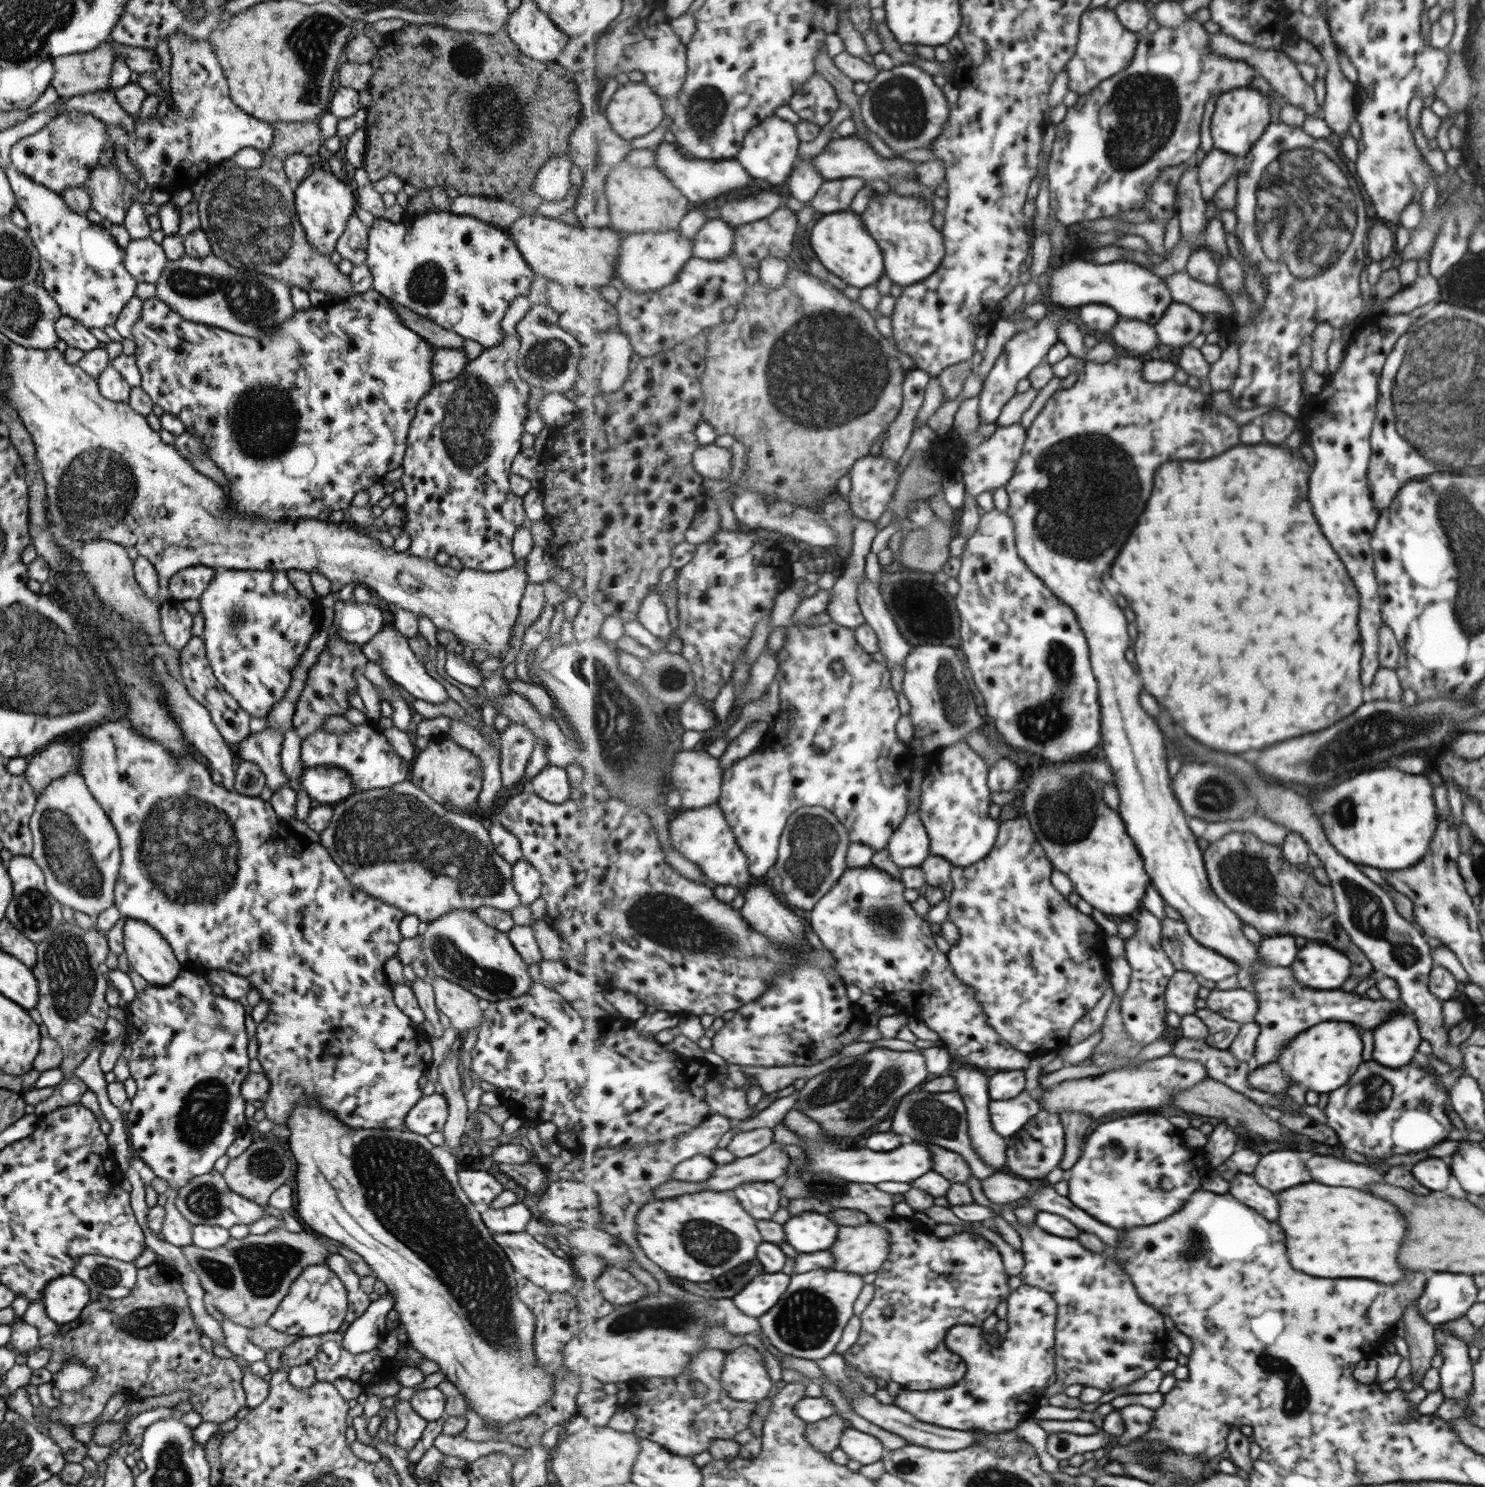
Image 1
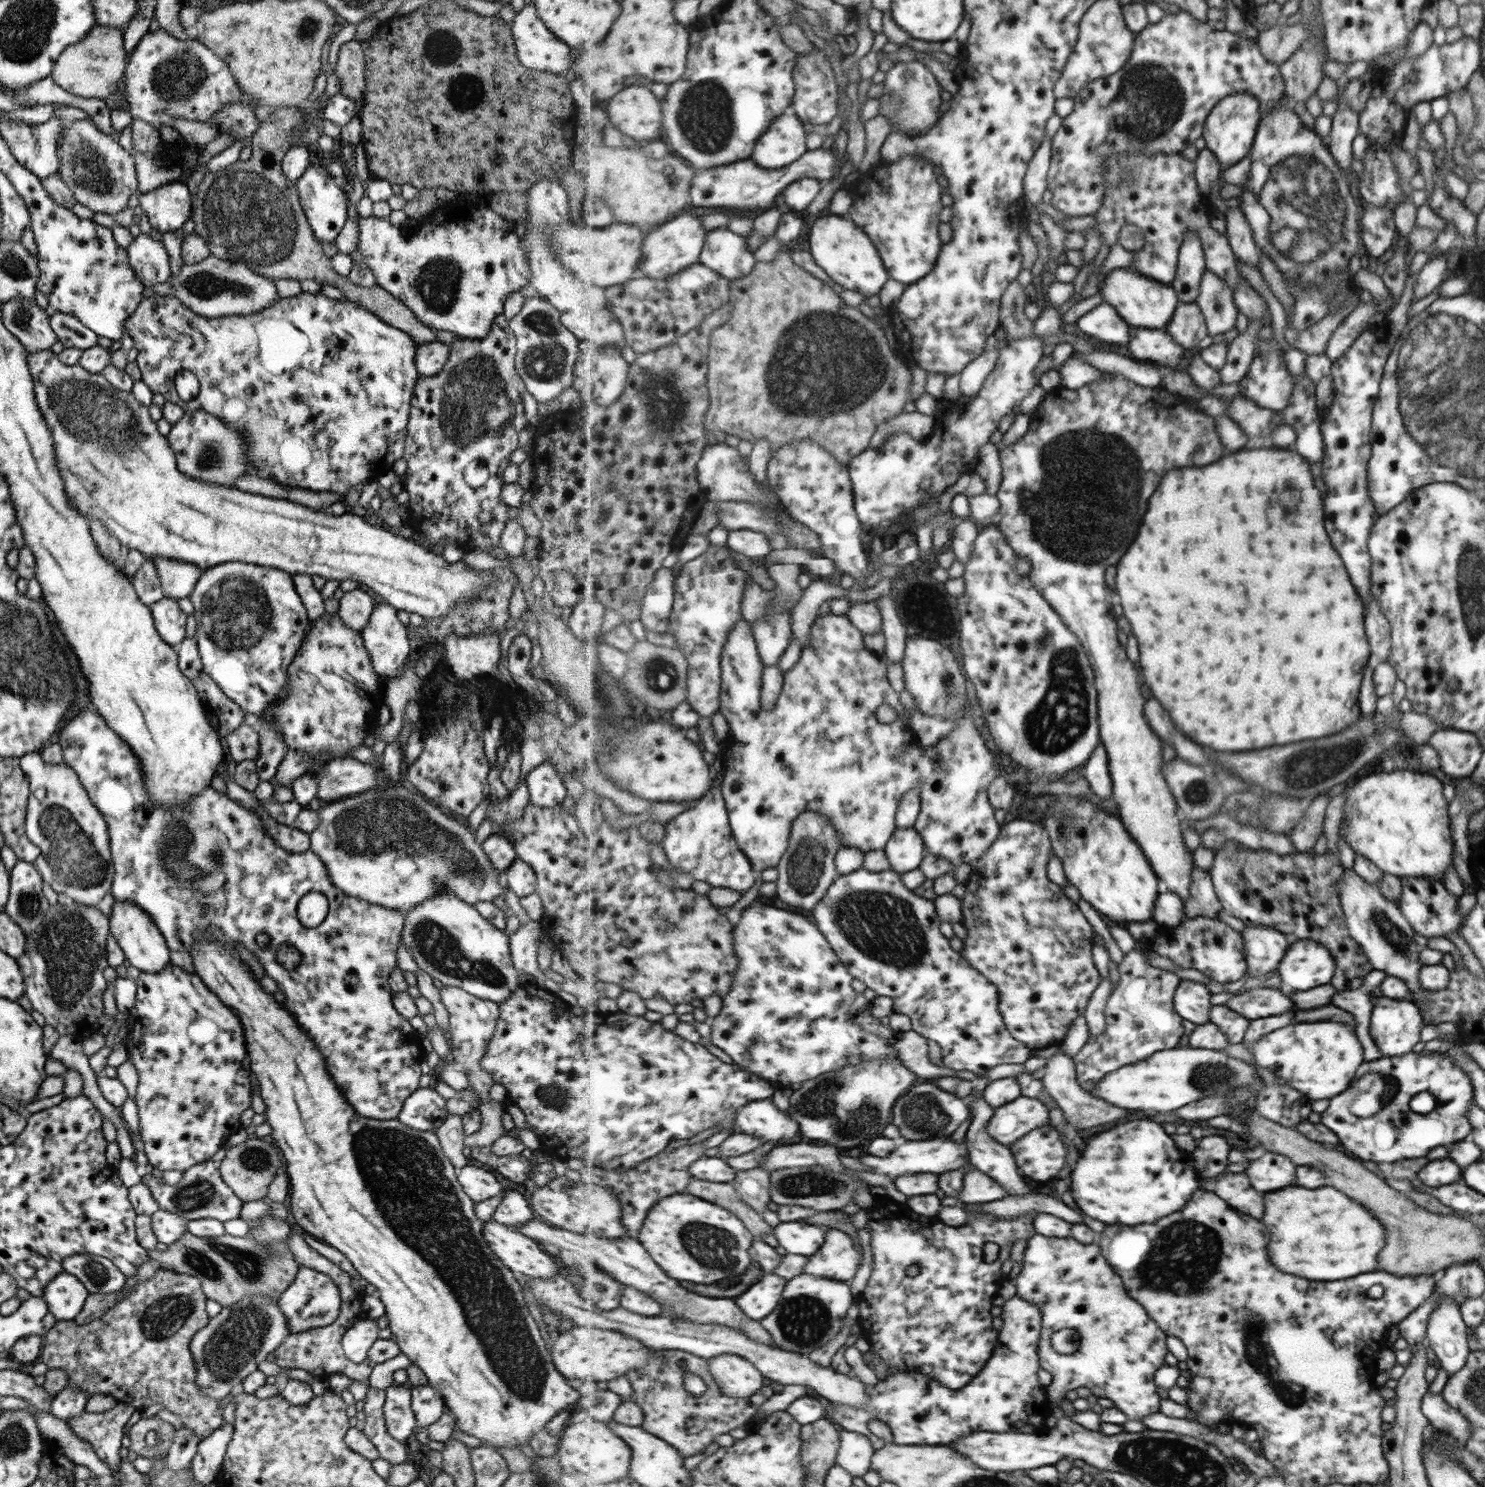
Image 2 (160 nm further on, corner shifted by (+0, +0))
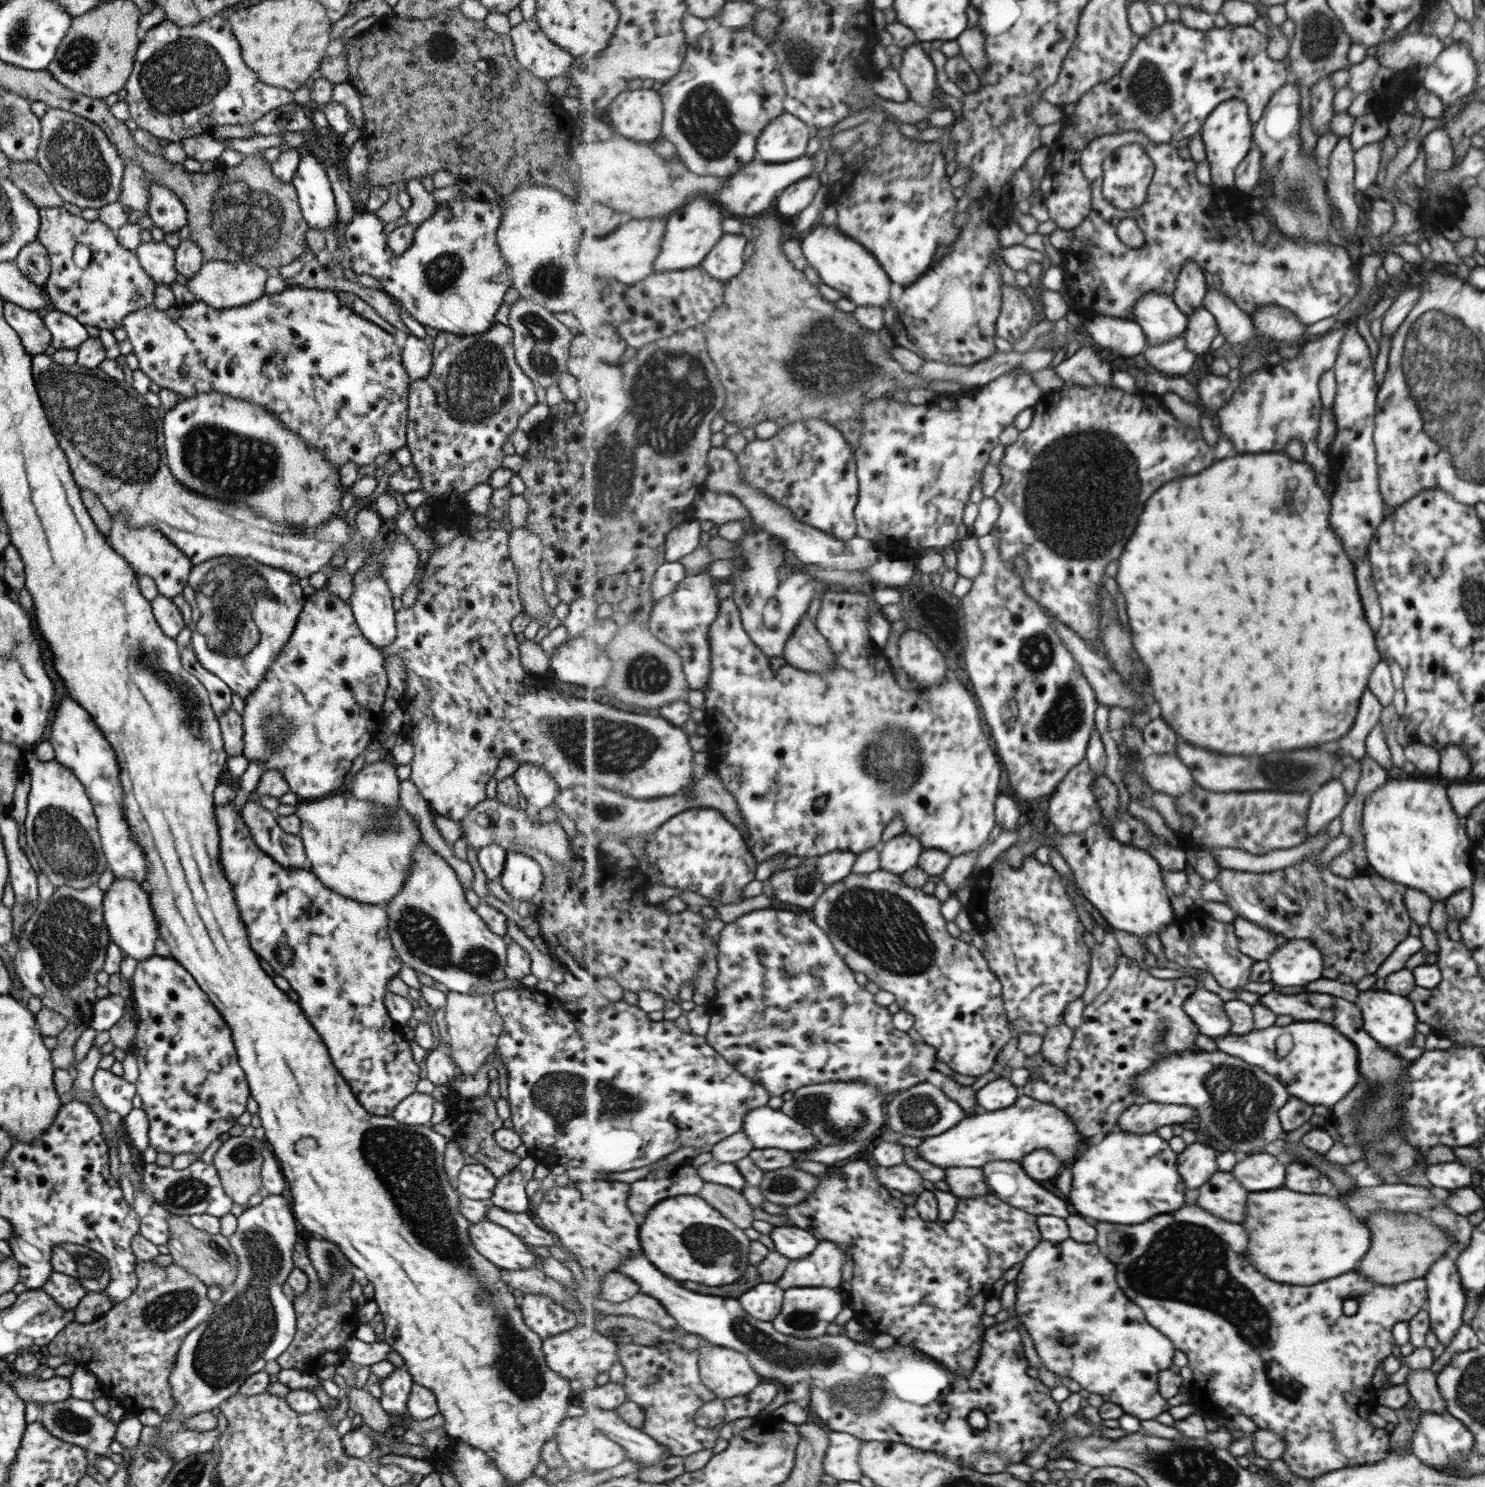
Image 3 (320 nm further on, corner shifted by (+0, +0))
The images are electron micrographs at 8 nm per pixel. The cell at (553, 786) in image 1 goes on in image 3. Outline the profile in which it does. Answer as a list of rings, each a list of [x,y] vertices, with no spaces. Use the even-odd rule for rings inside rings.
[[[521,763],[512,773],[512,777],[517,790],[521,792],[527,803],[540,809],[554,802],[559,788],[543,767]]]

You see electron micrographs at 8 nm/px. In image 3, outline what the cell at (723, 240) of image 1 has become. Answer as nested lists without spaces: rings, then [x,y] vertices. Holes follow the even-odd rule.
[[[726,233],[719,245],[713,247],[713,251],[705,257],[702,268],[715,279],[730,282],[748,266],[743,260],[747,243],[749,241],[745,236]]]

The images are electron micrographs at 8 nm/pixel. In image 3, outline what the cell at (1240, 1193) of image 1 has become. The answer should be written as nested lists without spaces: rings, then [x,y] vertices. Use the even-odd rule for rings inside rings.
[[[1217,1172],[1199,1190],[1198,1202],[1205,1211],[1225,1218],[1227,1222],[1243,1222],[1249,1192],[1231,1172]]]

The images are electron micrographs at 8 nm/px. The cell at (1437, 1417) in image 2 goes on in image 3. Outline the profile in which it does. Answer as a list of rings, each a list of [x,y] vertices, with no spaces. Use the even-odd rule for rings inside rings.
[[[1409,1369],[1403,1382],[1415,1401],[1415,1408],[1430,1413],[1447,1413],[1445,1401],[1438,1393],[1436,1373],[1429,1369]]]

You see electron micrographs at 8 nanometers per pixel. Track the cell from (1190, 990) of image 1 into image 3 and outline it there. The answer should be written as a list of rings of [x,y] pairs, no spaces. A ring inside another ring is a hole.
[[[1199,986],[1184,1009],[1199,1025],[1200,1033],[1215,1040],[1231,1033],[1232,1022],[1225,1010],[1225,1003],[1219,994]]]

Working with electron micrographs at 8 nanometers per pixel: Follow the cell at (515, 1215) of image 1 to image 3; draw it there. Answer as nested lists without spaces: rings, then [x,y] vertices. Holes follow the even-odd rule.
[[[525,1157],[509,1172],[496,1180],[491,1197],[487,1200],[490,1205],[505,1212],[525,1213],[529,1207],[529,1199],[524,1188],[533,1179],[537,1164]]]

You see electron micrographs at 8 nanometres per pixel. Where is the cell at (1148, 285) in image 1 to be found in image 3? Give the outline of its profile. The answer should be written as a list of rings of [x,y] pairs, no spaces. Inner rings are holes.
[[[1153,291],[1142,296],[1135,305],[1134,313],[1137,321],[1147,335],[1148,344],[1161,345],[1175,338],[1179,338],[1186,333],[1189,326],[1190,318],[1185,311],[1182,311],[1174,301],[1172,295],[1161,294],[1160,291]]]

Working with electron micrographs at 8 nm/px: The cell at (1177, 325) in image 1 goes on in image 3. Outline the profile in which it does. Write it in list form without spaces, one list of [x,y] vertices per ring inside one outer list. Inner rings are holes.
[[[1204,306],[1198,308],[1189,318],[1189,326],[1184,334],[1187,347],[1196,354],[1203,354],[1211,348],[1211,342],[1219,336],[1218,320]]]

